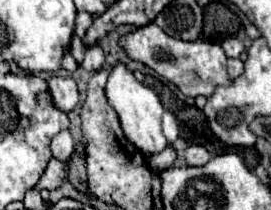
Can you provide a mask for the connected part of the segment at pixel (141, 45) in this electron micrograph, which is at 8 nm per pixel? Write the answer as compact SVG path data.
M149 23L149 25L137 29L135 33L121 37L121 45L125 47L125 51L131 59L145 63L155 73L159 73L161 77L175 83L189 97L197 97L197 95L209 97L217 85L229 85L231 83L229 75L225 73L227 57L225 57L221 45L217 45L217 43L173 39L167 33L163 33L157 25Z

